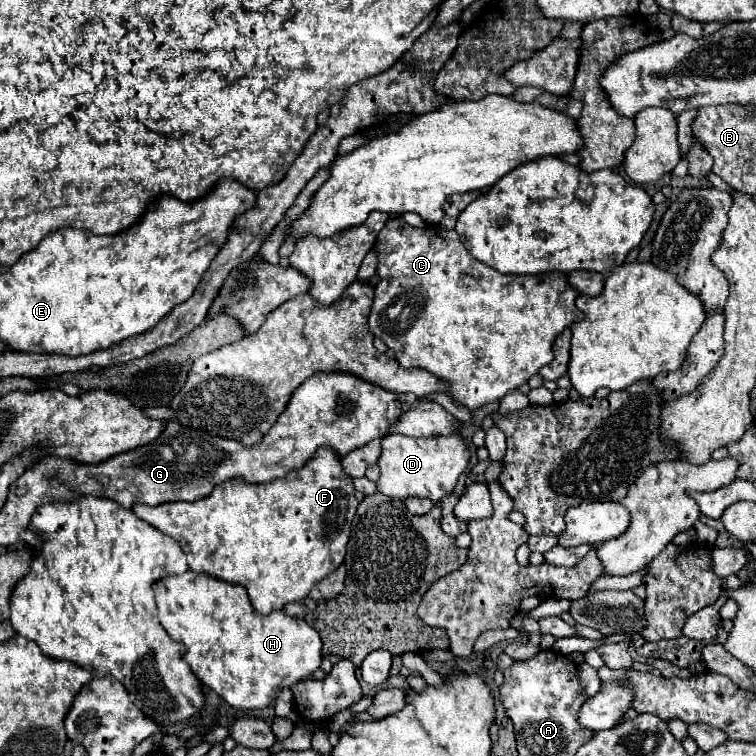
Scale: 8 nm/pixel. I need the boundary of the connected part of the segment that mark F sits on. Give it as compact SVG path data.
M319 448L303 468L295 469L285 478L275 479L269 484L227 480L225 484L213 488L207 498L195 502L165 502L159 506L133 504L131 510L141 520L179 542L193 572L243 586L253 610L265 616L273 610L281 610L289 602L305 600L309 590L319 580L343 564L357 504L353 480L341 472L341 462L337 456L333 456L329 448Z

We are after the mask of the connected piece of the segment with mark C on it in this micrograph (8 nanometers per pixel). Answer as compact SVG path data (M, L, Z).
M387 220L385 228L379 232L375 244L373 244L373 252L377 252L377 286L375 286L375 302L373 302L373 310L369 314L369 328L373 332L373 336L381 338L389 350L395 352L395 358L399 360L399 364L403 368L423 368L431 374L435 374L437 378L445 380L449 384L447 394L461 406L465 406L467 410L479 410L485 404L497 402L501 400L507 392L517 390L521 384L525 384L531 376L535 376L543 366L547 366L553 360L553 350L551 344L555 340L555 336L559 336L567 326L571 326L577 318L581 318L583 314L577 312L575 308L575 298L577 292L575 288L569 286L567 282L567 274L563 272L551 272L549 274L537 274L537 276L519 276L519 274L499 274L497 270L485 266L483 262L475 260L469 250L465 248L465 244L461 242L459 234L455 230L443 230L437 224L431 224L427 228L413 228L409 226L405 220Z

